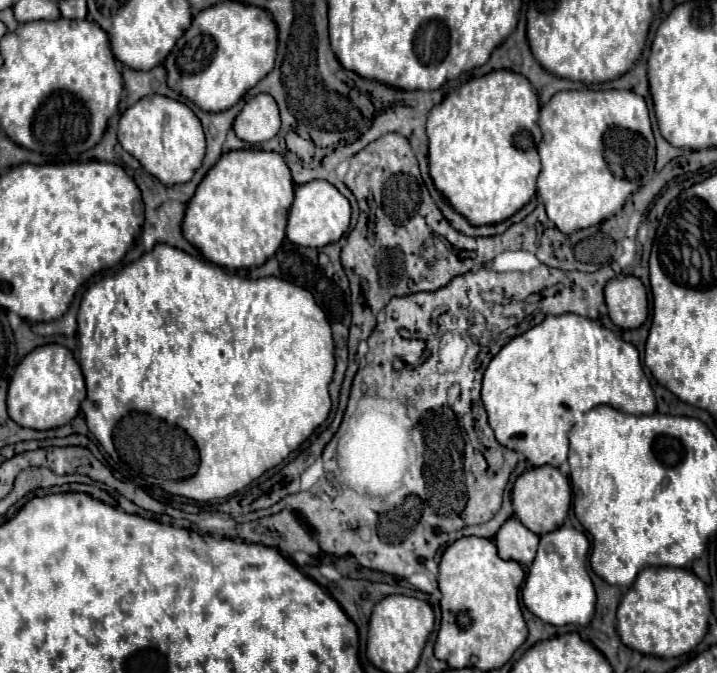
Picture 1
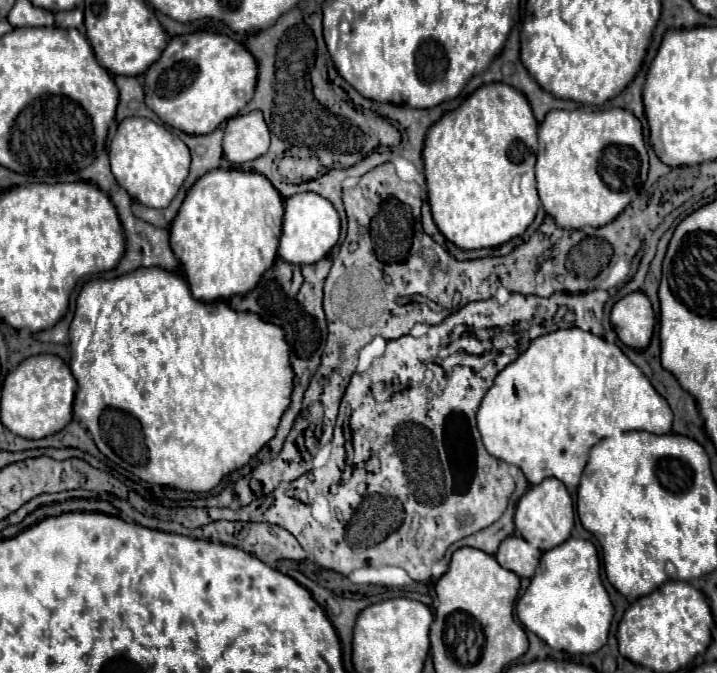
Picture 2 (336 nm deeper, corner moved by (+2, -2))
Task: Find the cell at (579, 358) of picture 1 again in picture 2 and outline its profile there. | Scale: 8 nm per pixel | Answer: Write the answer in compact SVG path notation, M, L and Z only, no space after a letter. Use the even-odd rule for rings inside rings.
M578 327L558 329L534 339L516 361L498 373L478 409L478 429L490 455L518 465L532 485L546 477L556 477L570 489L578 485L592 445L598 439L616 431L648 431L662 435L670 431L670 425L672 411L666 399L650 385L622 349Z

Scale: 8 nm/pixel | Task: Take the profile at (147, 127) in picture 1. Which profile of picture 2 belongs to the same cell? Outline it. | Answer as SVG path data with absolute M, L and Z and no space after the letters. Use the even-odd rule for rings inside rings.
M128 117L118 125L118 131L110 143L110 165L116 181L136 201L148 207L168 207L188 177L190 151L186 143L146 117Z

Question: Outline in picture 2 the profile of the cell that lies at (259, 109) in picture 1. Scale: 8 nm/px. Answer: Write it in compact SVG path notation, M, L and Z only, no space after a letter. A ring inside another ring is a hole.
M260 111L228 119L224 129L224 155L232 163L252 161L268 151L270 131Z

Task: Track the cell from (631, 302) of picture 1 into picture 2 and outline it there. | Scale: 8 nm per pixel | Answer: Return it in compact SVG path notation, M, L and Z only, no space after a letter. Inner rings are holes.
M642 291L616 301L610 321L624 345L634 349L648 347L654 333L654 311L650 299Z

